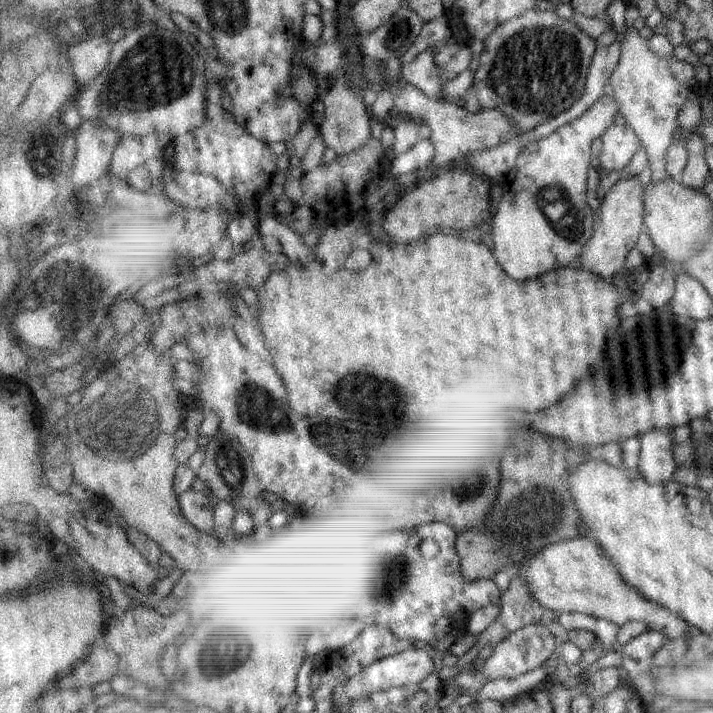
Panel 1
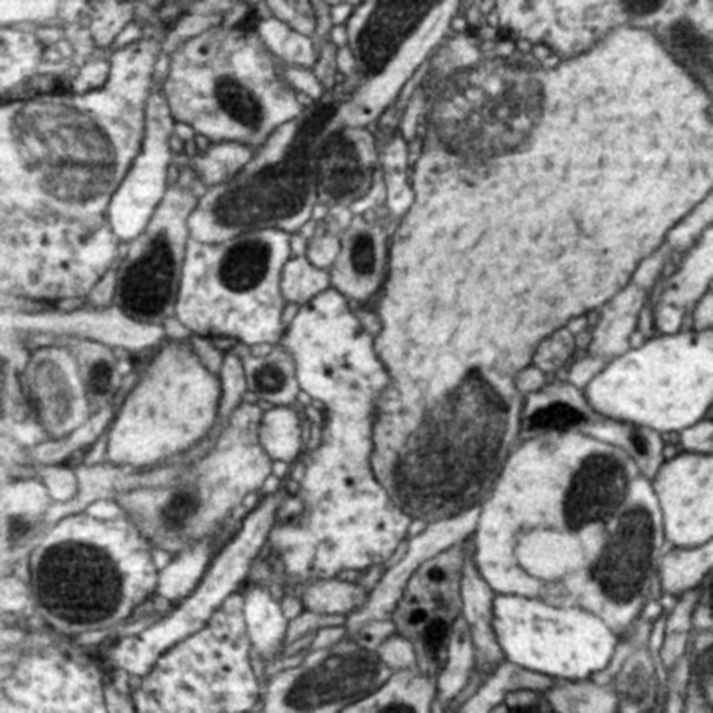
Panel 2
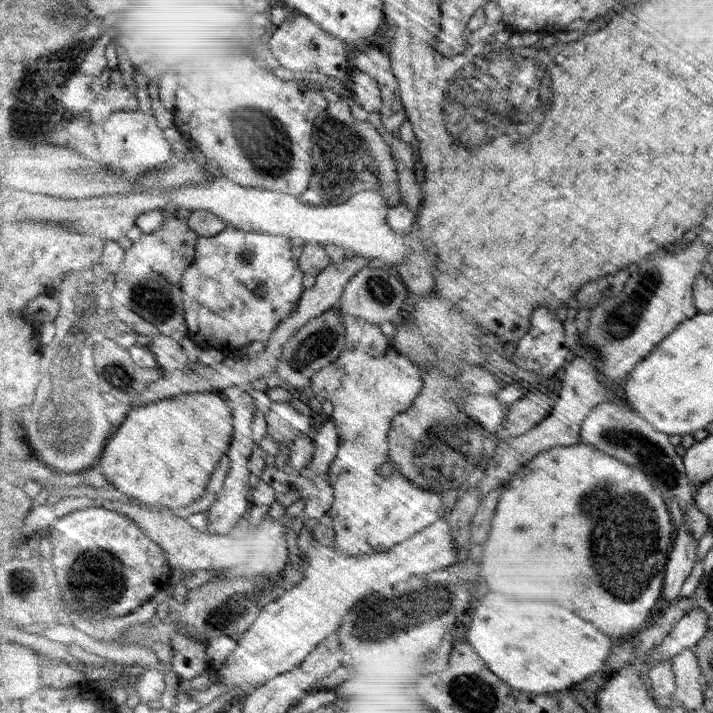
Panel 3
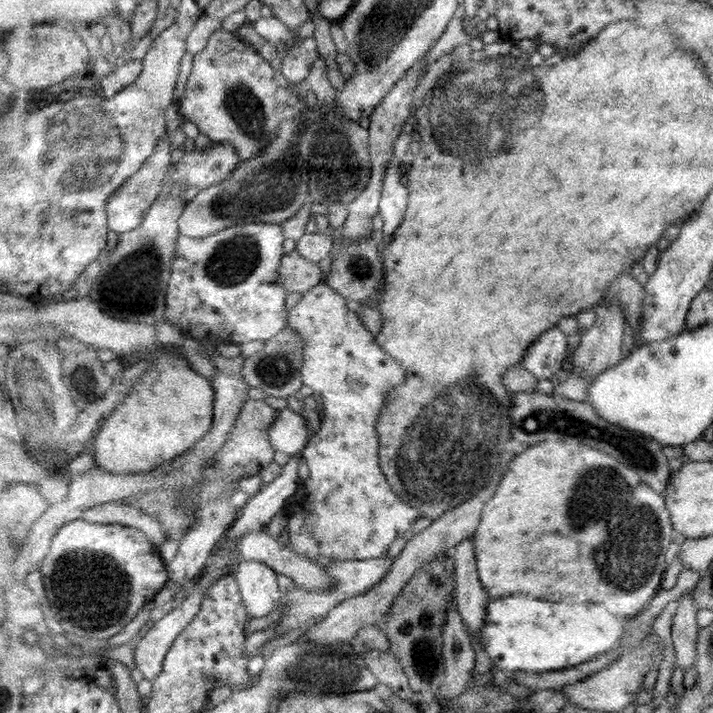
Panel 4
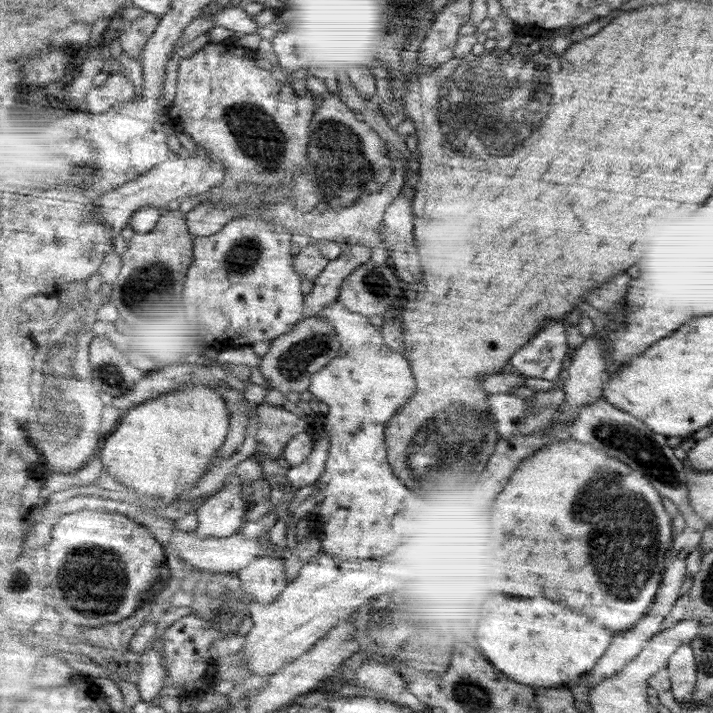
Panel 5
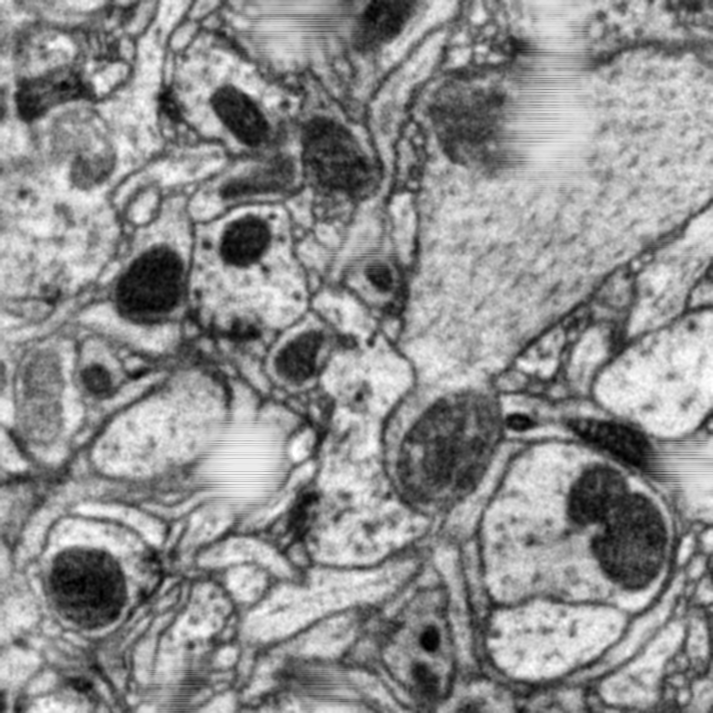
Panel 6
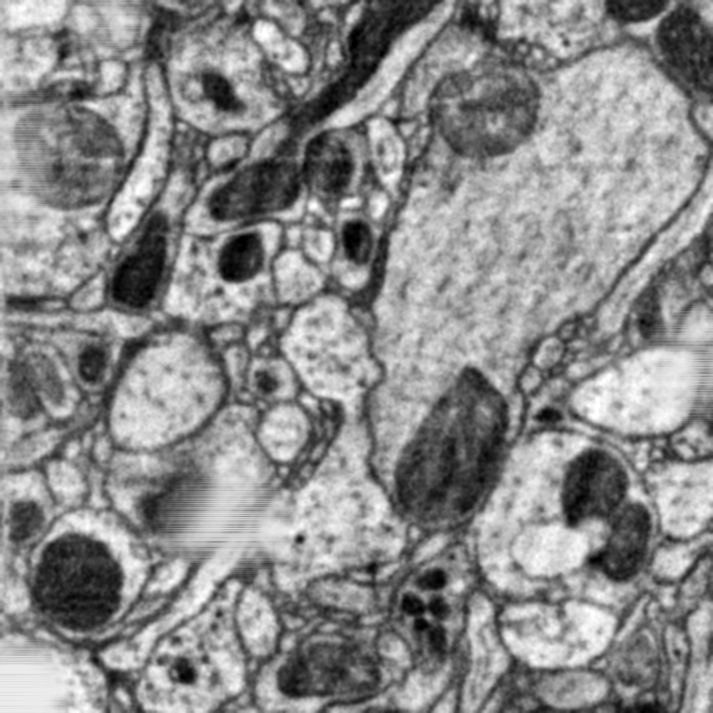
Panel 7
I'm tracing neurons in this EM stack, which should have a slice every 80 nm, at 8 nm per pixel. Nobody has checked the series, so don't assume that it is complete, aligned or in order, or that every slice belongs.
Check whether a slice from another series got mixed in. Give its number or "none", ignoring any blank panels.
1

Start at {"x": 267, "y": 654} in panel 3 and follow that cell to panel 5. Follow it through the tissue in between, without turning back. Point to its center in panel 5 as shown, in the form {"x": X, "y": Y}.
{"x": 327, "y": 591}

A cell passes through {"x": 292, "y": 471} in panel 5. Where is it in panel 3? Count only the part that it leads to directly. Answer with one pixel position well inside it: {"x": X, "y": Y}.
{"x": 327, "y": 440}

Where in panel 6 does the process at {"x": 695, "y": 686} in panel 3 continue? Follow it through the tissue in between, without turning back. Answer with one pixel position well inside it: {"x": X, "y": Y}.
{"x": 698, "y": 650}

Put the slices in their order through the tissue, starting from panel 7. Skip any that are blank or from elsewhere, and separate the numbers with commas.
7, 2, 4, 6, 5, 3

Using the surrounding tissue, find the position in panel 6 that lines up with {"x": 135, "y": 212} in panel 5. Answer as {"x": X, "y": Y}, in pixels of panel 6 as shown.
{"x": 139, "y": 204}

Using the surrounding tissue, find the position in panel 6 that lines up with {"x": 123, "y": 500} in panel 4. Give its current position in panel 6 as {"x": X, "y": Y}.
{"x": 119, "y": 498}

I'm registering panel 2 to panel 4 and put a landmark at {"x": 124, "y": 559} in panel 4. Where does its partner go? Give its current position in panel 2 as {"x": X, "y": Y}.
{"x": 121, "y": 557}

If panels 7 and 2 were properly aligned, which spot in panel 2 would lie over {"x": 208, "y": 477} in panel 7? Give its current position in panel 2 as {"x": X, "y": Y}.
{"x": 206, "y": 480}

